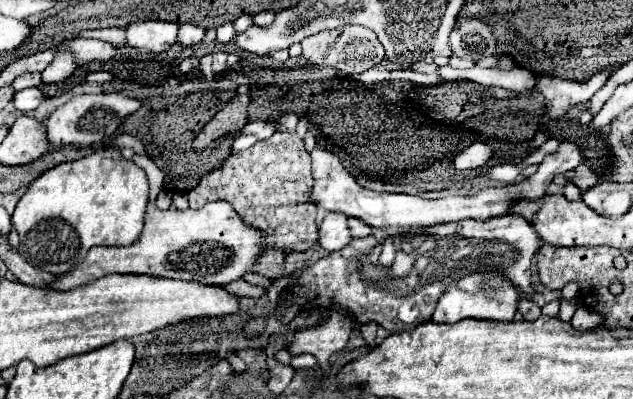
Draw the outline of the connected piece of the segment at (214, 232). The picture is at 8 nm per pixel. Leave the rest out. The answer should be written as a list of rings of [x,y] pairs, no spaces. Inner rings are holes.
[[[134,156],[150,184],[150,202],[146,210],[146,224],[140,238],[126,248],[96,246],[88,252],[86,260],[76,266],[72,272],[58,276],[54,290],[72,290],[76,286],[90,284],[108,274],[156,274],[172,280],[196,280],[202,284],[224,286],[242,278],[258,262],[266,250],[266,236],[262,230],[256,230],[240,220],[236,210],[228,202],[208,202],[200,210],[160,210],[154,206],[156,192],[164,184],[164,172],[146,156]]]

